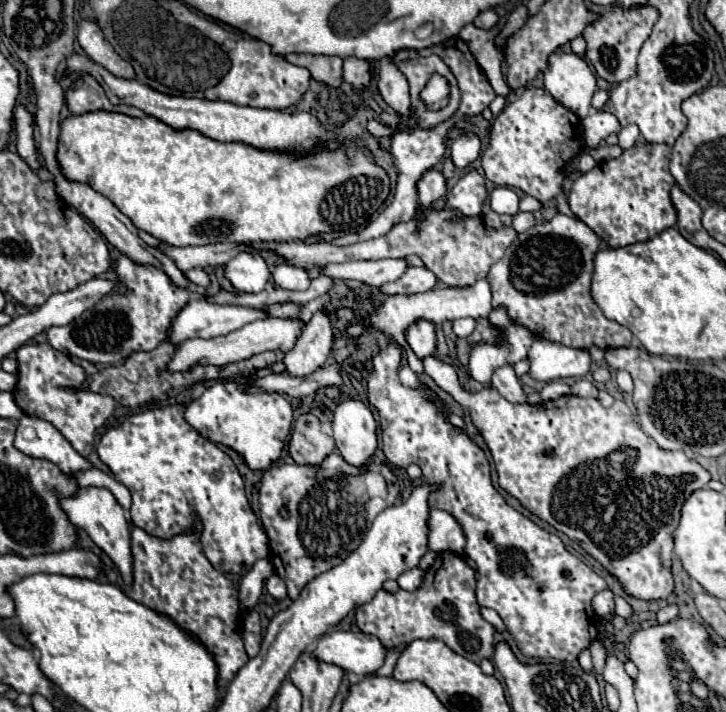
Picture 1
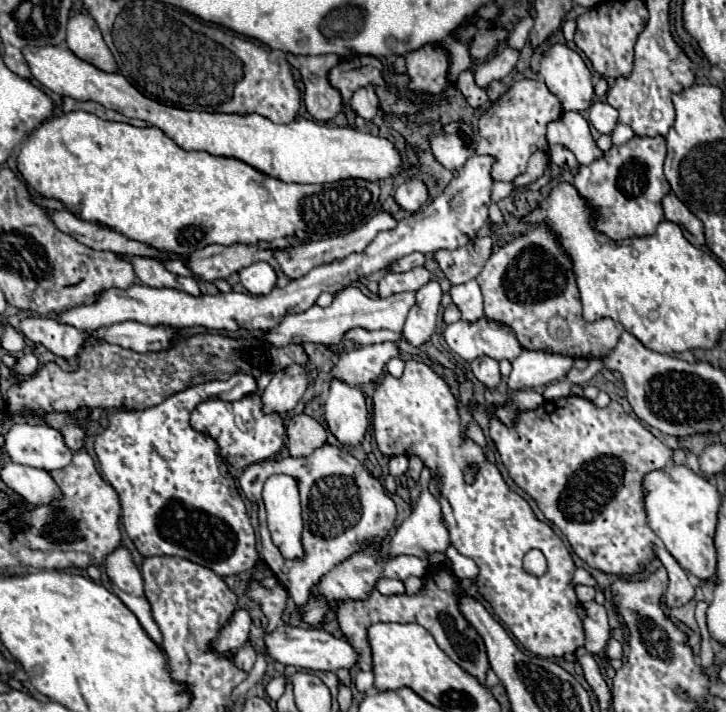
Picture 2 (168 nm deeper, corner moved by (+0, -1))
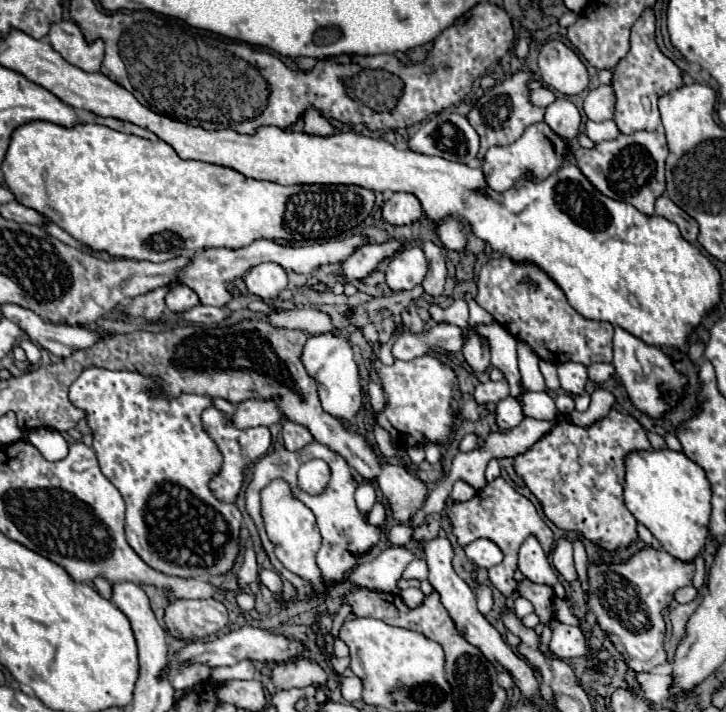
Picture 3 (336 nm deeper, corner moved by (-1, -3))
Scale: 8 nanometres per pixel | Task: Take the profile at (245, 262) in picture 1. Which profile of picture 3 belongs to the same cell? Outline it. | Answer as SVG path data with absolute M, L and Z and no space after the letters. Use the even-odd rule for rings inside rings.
M260 263L244 275L244 283L252 295L270 301L278 297L282 289L286 289L288 277L286 271L276 263Z

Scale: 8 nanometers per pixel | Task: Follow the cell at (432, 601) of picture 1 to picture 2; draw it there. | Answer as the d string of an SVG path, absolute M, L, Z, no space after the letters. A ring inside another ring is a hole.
M429 567L427 571L427 581L425 587L417 595L381 595L377 589L371 593L367 601L345 601L337 605L337 619L341 625L341 631L349 639L349 643L355 647L359 653L359 669L371 671L371 651L369 651L369 639L367 639L367 629L373 623L417 623L425 627L437 641L437 645L465 671L475 675L481 683L485 681L485 673L489 669L487 661L487 651L481 635L477 635L477 629L467 623L459 609L459 599L465 595L461 589L461 579L455 577L449 569L443 567Z

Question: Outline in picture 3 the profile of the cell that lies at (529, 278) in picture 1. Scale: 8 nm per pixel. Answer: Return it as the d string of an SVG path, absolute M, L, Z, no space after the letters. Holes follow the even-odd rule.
M494 257L478 271L478 293L476 301L492 313L492 317L510 331L516 339L526 341L534 353L554 365L566 361L590 363L612 363L612 333L614 327L608 323L584 319L576 309L570 307L562 289L536 265L514 263L508 257Z

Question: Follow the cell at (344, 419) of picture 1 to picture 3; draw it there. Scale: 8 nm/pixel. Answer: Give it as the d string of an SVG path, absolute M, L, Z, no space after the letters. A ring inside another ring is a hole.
M334 333L310 335L302 349L302 363L306 367L306 373L310 373L310 377L316 379L324 411L334 417L340 417L344 423L350 423L352 417L362 407L362 387L360 387L358 365L354 361L354 351L348 339L344 335Z

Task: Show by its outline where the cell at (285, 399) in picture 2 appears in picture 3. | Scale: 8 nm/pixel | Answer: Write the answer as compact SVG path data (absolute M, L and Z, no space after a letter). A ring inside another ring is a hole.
M244 401L236 407L232 415L232 425L236 429L248 429L248 427L270 427L272 423L280 421L280 409L276 401Z

